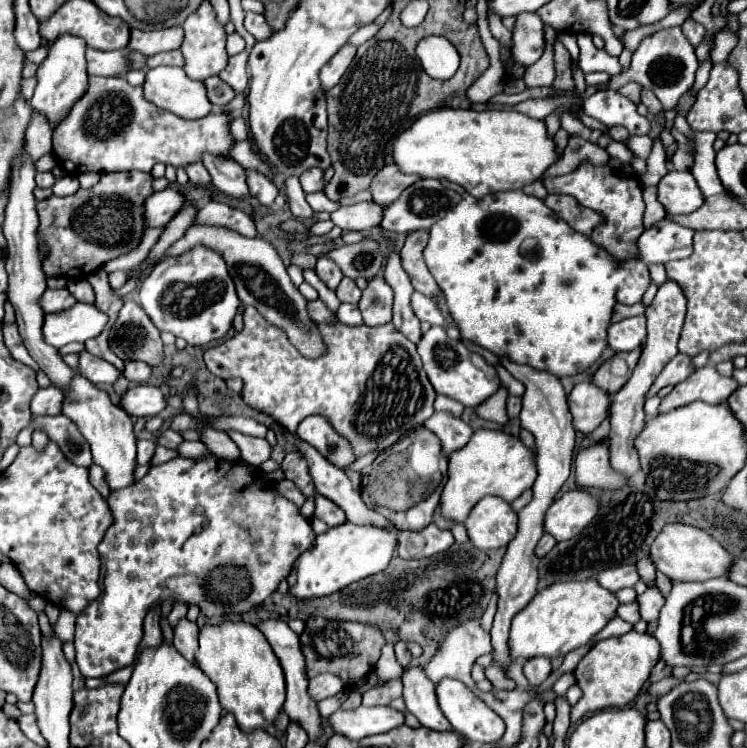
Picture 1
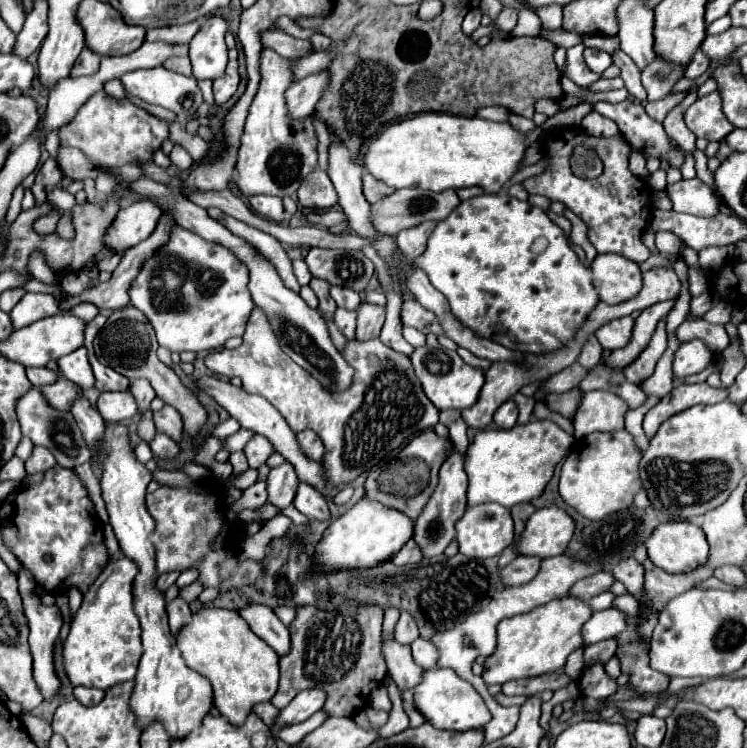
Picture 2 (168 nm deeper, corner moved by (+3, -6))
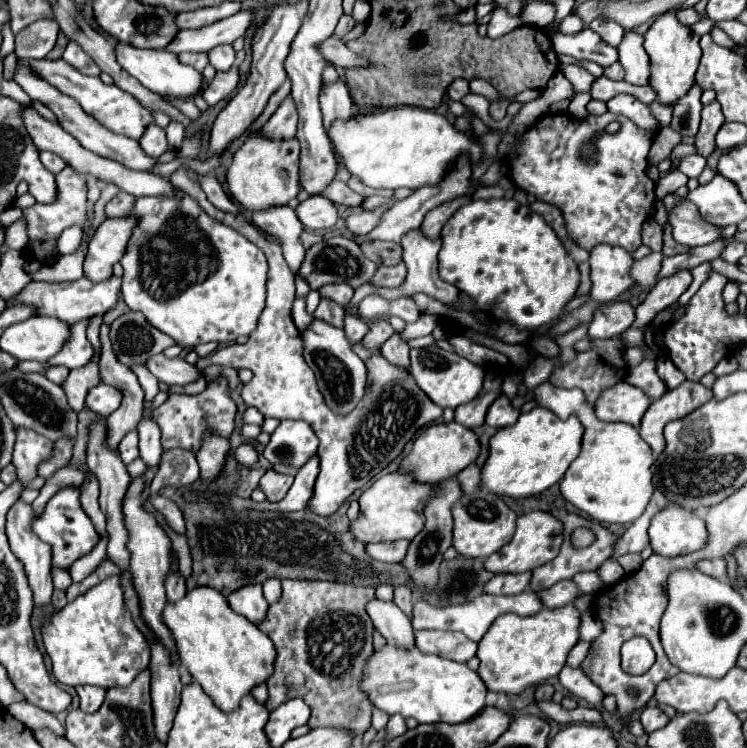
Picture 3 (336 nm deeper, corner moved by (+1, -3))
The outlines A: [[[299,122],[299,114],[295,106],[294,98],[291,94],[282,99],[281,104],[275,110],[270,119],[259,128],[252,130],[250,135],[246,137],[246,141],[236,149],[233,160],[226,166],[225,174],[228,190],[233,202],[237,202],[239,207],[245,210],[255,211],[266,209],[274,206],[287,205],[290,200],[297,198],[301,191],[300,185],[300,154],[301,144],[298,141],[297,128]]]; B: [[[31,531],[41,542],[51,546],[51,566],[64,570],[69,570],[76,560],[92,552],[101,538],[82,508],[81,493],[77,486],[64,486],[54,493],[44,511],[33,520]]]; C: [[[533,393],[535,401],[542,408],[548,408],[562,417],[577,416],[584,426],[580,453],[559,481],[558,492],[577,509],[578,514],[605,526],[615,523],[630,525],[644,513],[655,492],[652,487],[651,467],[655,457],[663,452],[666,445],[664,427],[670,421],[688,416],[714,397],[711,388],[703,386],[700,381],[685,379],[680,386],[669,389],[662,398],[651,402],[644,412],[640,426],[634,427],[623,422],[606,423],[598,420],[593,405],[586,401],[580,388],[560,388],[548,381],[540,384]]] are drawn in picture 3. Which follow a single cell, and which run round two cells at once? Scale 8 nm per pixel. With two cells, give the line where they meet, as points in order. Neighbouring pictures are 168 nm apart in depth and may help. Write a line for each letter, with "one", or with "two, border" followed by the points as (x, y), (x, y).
A: two, border (260, 126), (264, 134), (272, 137), (295, 137)
B: one
C: two, border (639, 427), (639, 436), (649, 446), (655, 456)

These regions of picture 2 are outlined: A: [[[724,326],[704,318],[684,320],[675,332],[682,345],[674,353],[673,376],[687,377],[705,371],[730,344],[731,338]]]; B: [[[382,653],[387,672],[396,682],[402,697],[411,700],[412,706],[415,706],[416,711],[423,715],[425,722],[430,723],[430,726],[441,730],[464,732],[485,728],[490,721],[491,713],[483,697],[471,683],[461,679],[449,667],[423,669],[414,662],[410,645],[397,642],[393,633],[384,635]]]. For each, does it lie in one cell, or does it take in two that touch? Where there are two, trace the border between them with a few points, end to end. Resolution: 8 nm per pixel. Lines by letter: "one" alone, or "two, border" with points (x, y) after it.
A: two, border (681, 343), (692, 338), (699, 338), (717, 355)
B: two, border (424, 669), (419, 682), (412, 687), (408, 687), (402, 693)

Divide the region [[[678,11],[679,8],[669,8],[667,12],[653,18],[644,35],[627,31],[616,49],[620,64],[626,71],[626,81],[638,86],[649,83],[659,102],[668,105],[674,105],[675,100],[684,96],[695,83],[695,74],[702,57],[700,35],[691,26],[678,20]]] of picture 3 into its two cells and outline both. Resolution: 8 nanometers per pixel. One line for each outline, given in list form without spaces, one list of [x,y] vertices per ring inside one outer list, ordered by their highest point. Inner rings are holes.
[[[669,8],[660,16],[653,18],[649,30],[644,33],[644,49],[650,56],[651,73],[649,84],[654,88],[659,102],[674,105],[675,100],[684,96],[695,83],[695,74],[702,57],[700,35],[691,26],[678,20],[679,8]]]
[[[627,31],[616,49],[620,64],[626,71],[626,81],[638,86],[645,86],[650,82],[650,56],[644,49],[644,40],[642,34]]]

